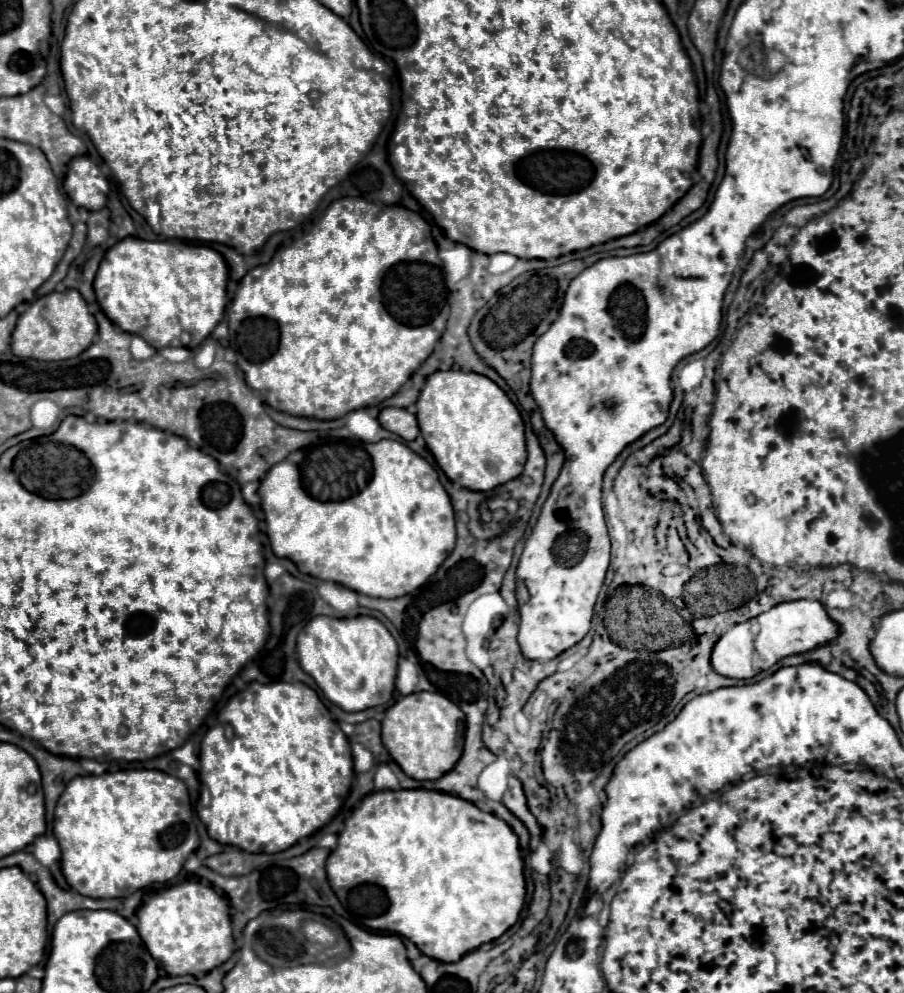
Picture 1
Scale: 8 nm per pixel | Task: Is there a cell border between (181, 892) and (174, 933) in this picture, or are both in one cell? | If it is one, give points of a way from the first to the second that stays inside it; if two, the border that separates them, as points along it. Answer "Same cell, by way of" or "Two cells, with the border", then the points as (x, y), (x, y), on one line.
Same cell, by way of (175, 900)

